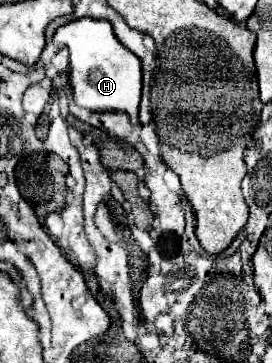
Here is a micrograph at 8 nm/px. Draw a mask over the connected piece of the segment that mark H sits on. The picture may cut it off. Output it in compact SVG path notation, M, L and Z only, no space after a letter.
M80 18L74 20L62 28L56 30L54 42L62 42L70 50L70 84L74 102L88 110L124 110L130 114L132 124L138 124L138 104L140 104L140 92L142 92L142 64L138 56L128 52L122 44L118 44L112 26L106 20L94 20L94 18Z

